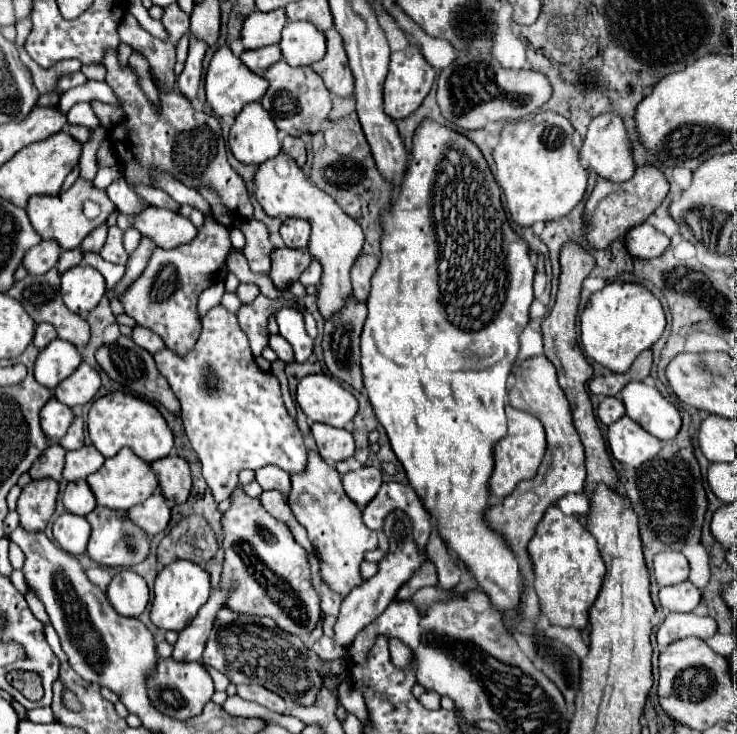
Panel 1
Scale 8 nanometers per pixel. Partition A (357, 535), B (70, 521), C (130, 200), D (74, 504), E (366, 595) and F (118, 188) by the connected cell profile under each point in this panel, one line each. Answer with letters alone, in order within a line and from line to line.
A
B
C F
D
E

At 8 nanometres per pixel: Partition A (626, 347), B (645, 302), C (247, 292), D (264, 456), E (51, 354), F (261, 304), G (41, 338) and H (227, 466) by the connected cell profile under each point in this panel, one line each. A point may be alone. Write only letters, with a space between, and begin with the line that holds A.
A B
C
D H
E
F
G

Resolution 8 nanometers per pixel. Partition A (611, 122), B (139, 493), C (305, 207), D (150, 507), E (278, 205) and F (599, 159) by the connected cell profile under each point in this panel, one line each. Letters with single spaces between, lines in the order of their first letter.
A F
B
C E
D

